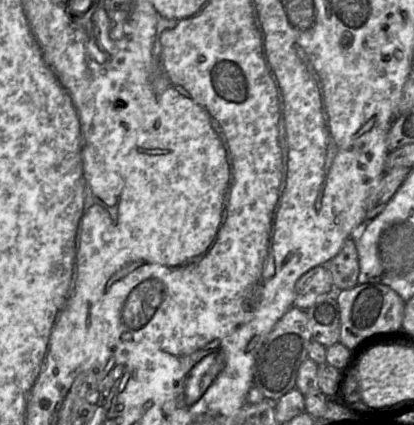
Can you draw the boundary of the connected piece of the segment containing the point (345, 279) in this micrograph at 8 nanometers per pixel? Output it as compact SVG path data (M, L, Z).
M348 238L340 251L330 259L326 265L319 265L319 266L326 266L329 270L332 283L334 287L334 291L342 291L346 289L351 289L358 285L358 275L359 275L359 262L358 262L358 252L356 248L356 243L354 238Z

